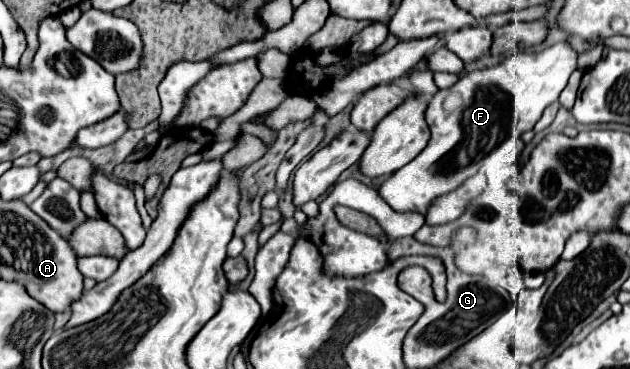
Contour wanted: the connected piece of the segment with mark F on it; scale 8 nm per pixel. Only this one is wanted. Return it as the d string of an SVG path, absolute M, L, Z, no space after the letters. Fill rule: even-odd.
M555 44L539 52L517 50L501 64L461 74L453 88L439 90L429 102L425 116L431 138L423 154L391 174L381 184L379 194L397 212L425 214L433 198L459 188L485 162L499 162L501 166L515 164L523 148L521 134L533 130L543 110L559 98L575 68L577 52L567 44ZM449 94L461 96L461 104L451 112L443 108Z

